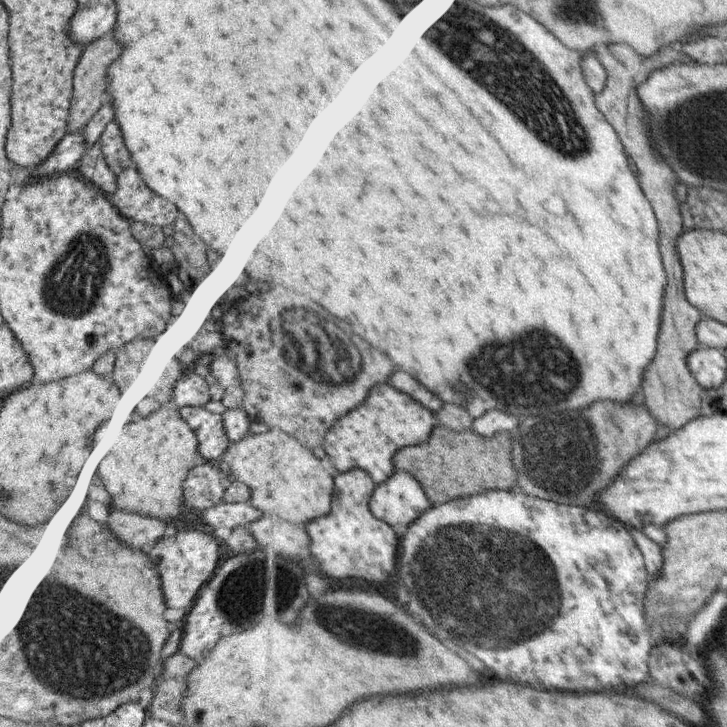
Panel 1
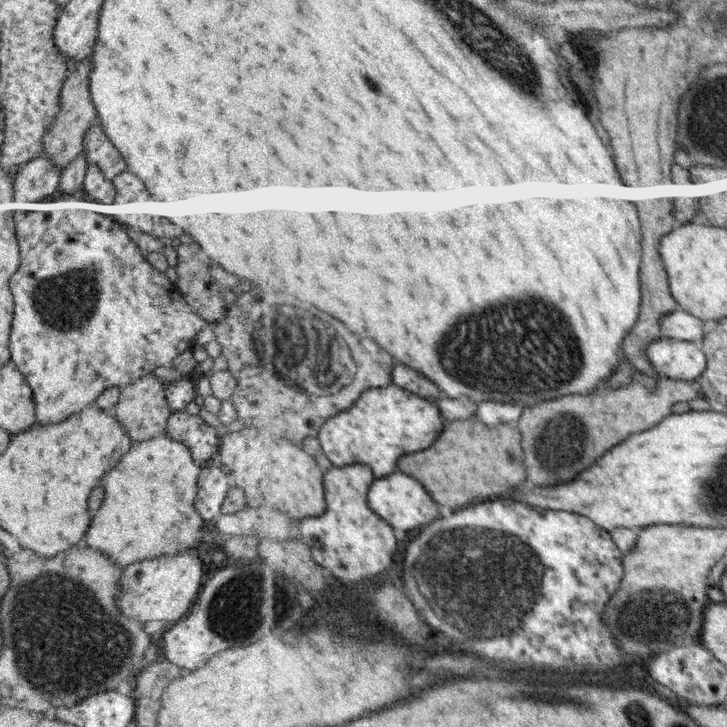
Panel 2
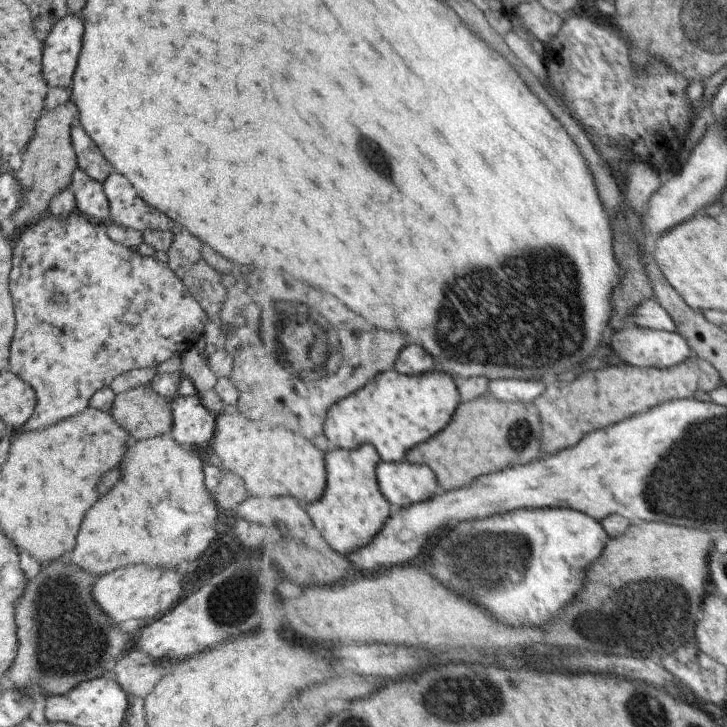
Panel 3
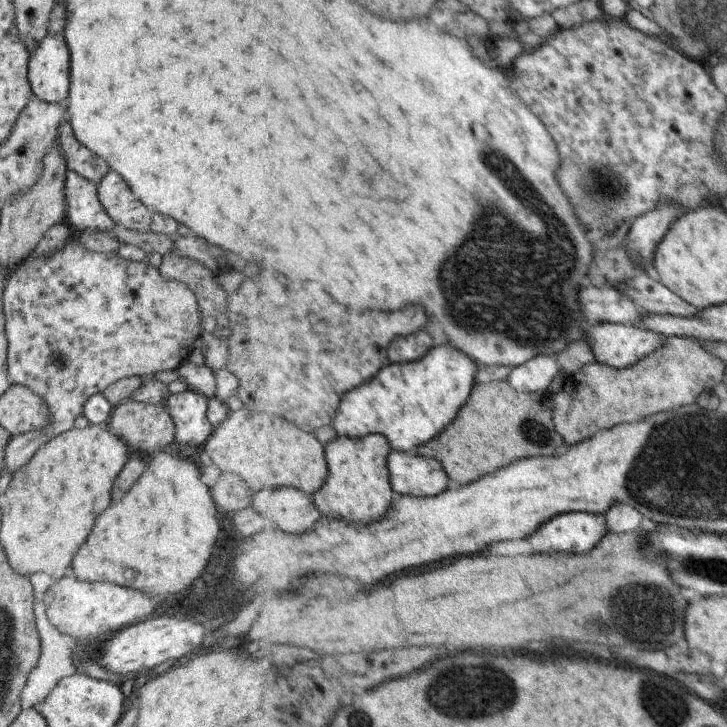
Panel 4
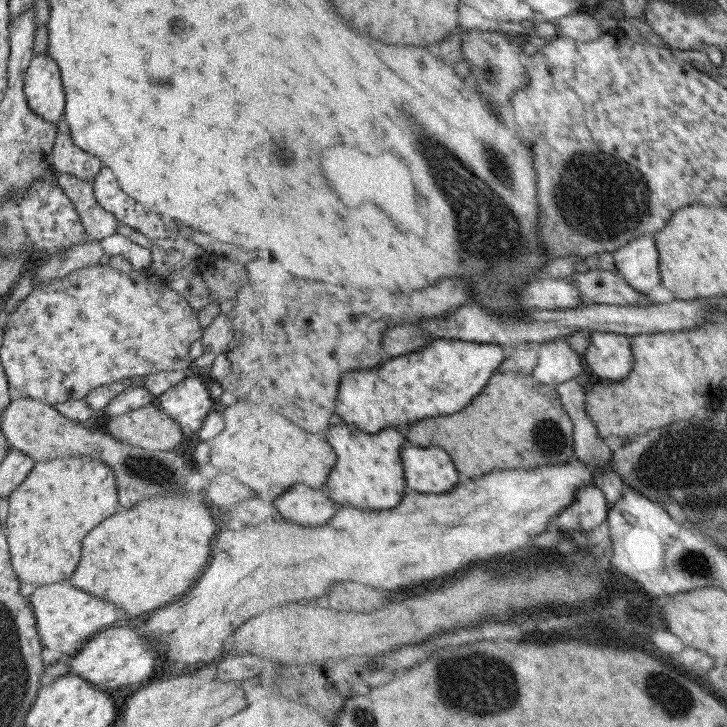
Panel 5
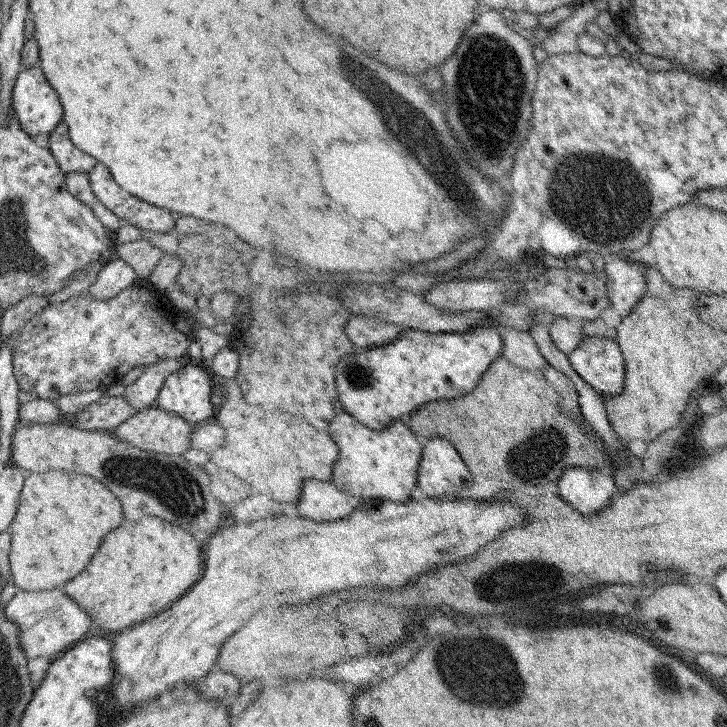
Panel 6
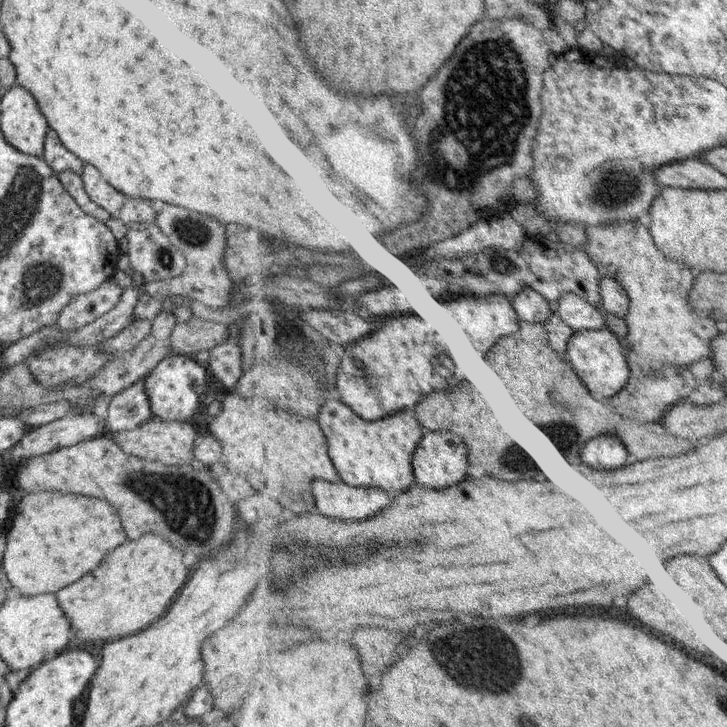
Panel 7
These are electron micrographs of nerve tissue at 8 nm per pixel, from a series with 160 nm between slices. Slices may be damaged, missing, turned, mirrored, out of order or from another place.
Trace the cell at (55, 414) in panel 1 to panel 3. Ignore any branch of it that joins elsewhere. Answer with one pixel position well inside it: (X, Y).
(50, 479)

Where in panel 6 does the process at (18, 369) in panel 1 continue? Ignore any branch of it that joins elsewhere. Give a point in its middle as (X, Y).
(147, 484)

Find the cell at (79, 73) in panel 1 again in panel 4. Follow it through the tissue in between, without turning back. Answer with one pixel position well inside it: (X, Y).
(23, 220)

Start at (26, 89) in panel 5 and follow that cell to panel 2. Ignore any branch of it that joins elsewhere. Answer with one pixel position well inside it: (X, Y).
(75, 31)

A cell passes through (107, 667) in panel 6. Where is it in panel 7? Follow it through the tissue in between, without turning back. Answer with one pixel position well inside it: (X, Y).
(41, 720)

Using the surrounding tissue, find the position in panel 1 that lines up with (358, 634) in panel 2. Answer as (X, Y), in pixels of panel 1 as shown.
(359, 621)

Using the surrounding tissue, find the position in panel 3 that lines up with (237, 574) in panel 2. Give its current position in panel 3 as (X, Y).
(236, 561)

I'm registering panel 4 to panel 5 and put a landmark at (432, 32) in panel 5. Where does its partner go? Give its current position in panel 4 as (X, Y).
(432, 32)

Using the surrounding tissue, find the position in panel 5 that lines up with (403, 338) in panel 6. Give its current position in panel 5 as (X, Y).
(403, 338)

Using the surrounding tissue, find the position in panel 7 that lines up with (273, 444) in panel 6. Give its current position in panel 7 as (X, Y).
(267, 445)

